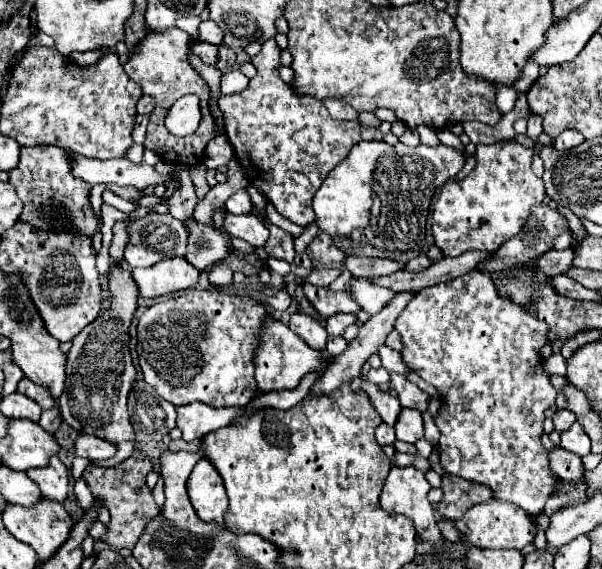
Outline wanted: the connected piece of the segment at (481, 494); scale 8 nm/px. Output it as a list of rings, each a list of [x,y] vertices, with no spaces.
[[[446,474],[442,478],[442,486],[444,486],[444,500],[436,504],[436,510],[438,510],[438,514],[442,514],[450,520],[462,518],[462,514],[468,508],[492,498],[492,492],[488,490],[488,486],[468,482],[464,478],[456,478],[450,474]]]

